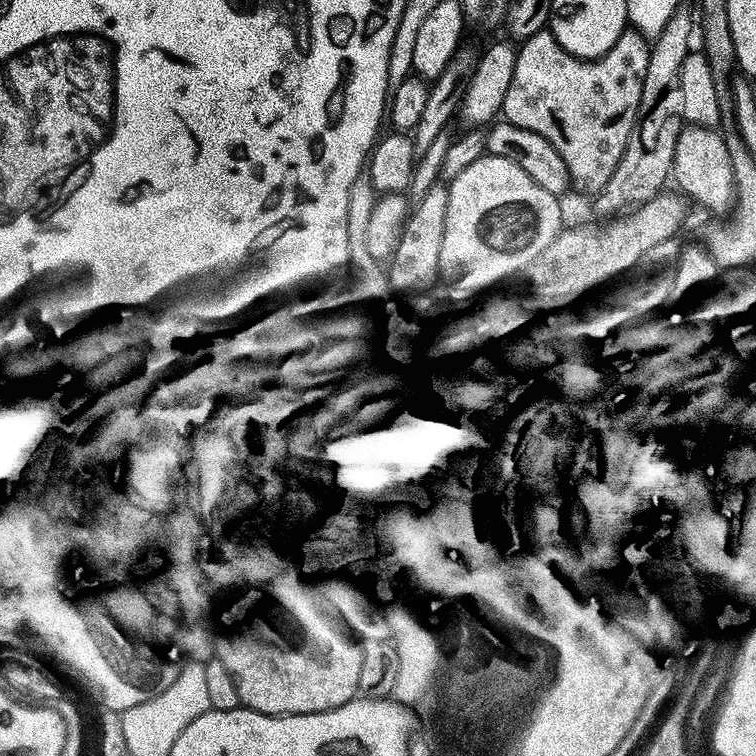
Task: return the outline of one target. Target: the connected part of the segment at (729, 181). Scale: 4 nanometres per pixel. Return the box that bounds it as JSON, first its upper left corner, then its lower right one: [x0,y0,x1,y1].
[670,126,736,214]

